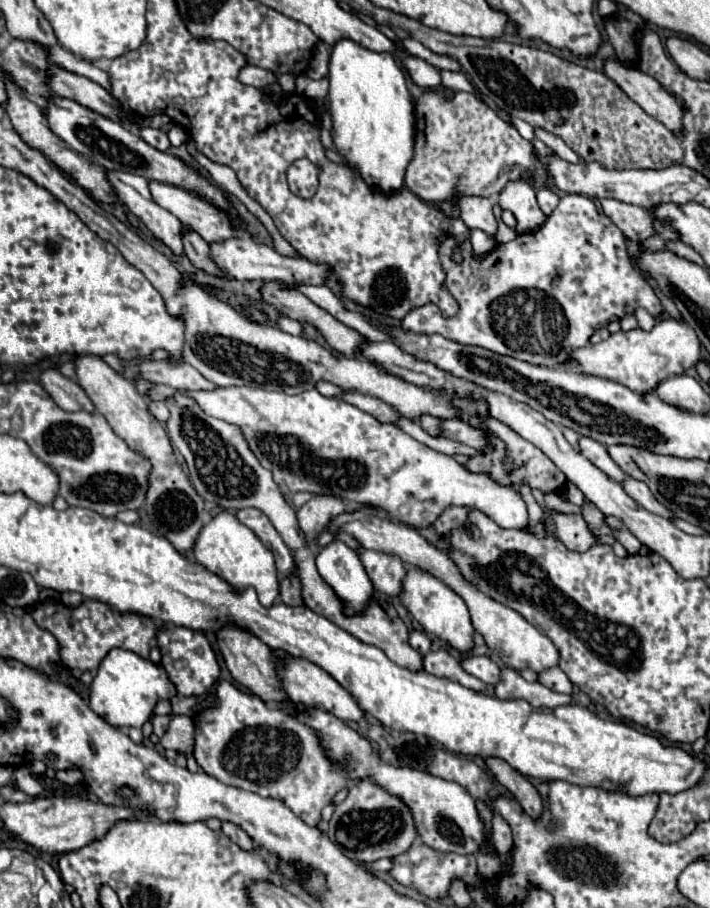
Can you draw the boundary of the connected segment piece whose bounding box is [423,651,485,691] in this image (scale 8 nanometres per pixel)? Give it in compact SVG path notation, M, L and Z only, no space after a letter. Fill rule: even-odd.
M429 651L423 655L423 669L427 673L437 673L437 677L449 677L461 685L477 691L485 691L485 683L463 671L461 663L449 651Z

